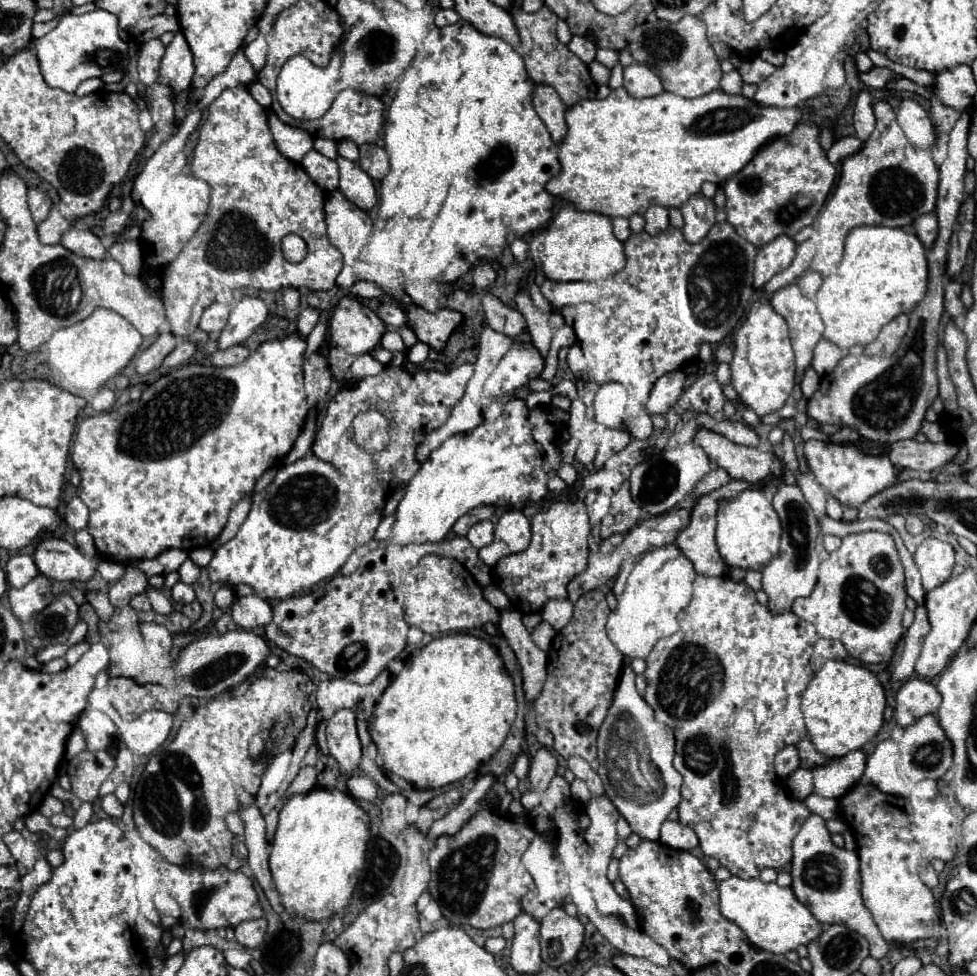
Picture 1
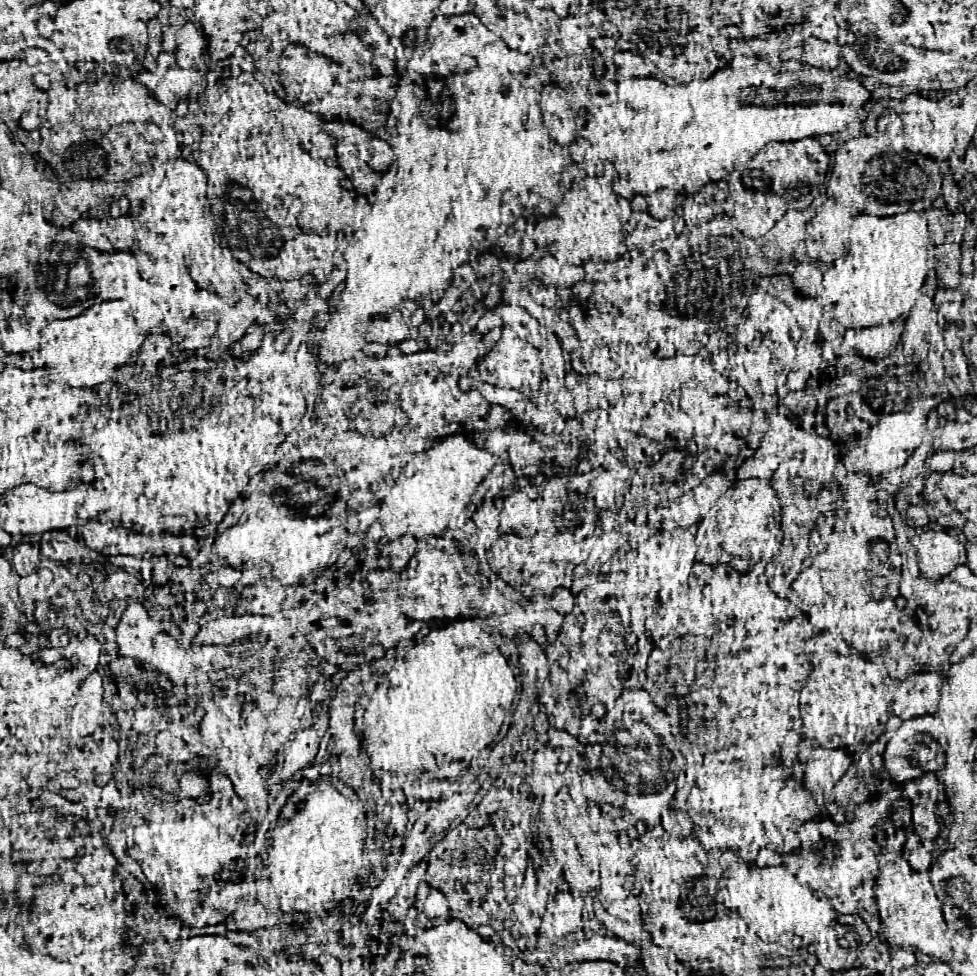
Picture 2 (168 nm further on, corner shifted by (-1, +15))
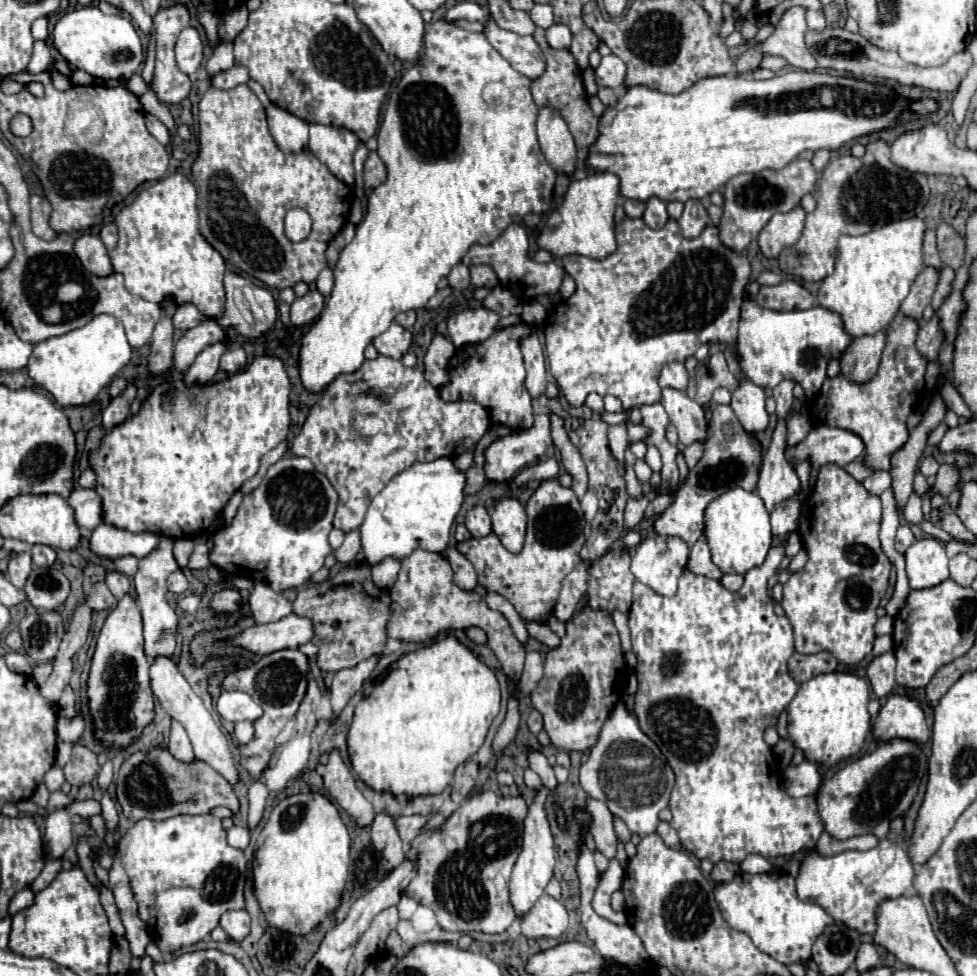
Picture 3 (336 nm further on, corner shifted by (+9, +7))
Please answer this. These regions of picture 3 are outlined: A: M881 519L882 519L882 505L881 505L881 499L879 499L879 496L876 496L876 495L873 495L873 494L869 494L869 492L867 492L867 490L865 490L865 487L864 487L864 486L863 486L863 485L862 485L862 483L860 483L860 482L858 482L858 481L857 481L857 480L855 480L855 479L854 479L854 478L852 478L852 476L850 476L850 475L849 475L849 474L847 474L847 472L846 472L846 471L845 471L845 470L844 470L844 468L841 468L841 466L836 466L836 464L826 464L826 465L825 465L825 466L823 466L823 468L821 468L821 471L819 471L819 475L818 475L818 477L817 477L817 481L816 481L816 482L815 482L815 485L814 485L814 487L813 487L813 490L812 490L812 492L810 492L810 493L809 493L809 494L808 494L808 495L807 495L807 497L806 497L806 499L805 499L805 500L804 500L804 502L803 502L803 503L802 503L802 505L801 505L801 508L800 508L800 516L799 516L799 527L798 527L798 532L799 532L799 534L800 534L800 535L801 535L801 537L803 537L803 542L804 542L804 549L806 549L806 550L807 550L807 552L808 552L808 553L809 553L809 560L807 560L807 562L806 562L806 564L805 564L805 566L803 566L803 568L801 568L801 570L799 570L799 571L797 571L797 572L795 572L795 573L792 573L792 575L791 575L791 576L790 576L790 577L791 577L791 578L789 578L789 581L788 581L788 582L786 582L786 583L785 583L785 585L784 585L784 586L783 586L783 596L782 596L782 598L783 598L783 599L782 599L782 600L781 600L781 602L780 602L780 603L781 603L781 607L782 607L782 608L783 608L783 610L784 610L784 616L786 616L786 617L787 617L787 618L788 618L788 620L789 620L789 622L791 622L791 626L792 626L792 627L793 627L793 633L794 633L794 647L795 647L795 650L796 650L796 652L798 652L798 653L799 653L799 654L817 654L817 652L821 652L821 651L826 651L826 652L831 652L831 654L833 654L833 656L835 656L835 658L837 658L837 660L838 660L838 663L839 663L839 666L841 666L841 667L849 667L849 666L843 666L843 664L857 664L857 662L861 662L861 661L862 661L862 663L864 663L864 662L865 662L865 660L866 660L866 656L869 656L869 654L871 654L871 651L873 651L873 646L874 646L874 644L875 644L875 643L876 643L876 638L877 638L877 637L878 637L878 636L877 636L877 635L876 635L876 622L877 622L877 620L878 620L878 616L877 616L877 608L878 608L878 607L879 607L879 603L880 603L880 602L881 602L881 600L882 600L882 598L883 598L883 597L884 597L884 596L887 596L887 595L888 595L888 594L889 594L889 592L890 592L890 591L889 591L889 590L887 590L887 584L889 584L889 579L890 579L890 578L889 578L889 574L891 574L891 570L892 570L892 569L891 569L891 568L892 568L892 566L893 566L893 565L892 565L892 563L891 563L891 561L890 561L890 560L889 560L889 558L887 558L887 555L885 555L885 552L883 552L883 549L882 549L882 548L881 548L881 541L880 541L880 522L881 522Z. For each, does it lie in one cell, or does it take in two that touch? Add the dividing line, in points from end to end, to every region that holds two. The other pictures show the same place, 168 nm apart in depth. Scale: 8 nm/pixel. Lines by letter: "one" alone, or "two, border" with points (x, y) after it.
A: one

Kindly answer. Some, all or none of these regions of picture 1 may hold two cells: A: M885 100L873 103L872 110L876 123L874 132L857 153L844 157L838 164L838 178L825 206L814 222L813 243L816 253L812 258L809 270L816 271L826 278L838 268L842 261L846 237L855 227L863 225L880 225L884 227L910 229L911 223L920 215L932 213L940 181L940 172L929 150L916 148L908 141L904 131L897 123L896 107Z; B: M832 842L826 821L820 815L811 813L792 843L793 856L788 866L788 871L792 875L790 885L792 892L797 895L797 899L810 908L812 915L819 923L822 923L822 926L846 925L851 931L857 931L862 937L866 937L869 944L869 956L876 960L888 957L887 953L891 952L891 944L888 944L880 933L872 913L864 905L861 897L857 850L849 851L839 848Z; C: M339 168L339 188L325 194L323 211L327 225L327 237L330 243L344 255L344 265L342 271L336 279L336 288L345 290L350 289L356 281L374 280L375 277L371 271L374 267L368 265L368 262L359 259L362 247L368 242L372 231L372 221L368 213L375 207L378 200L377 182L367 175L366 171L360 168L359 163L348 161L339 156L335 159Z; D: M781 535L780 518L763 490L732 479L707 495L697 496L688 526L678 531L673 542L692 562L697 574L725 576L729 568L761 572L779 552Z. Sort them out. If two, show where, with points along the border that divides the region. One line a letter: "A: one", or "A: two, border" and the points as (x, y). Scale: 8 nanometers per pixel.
A: one
B: one
C: two, border (339, 187), (339, 190), (363, 211)
D: two, border (753, 487), (723, 499), (716, 508), (714, 542), (719, 555), (729, 567)

